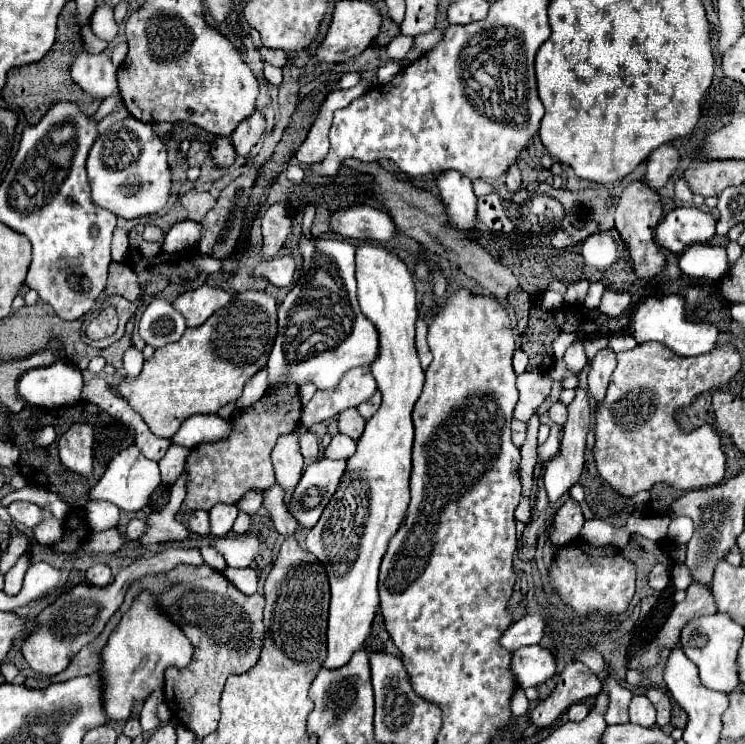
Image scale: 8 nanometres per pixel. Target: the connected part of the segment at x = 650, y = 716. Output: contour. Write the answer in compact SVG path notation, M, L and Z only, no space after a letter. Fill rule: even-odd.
M635 695L631 705L629 705L629 717L633 723L643 725L643 727L653 727L655 725L655 709L649 703L645 695Z

